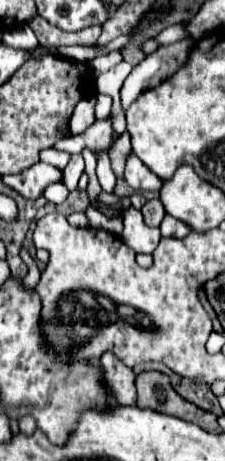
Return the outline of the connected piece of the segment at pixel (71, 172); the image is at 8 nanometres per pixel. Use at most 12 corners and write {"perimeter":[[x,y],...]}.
{"perimeter":[[73,154],[63,170],[63,184],[75,190],[84,170],[81,154]]}

